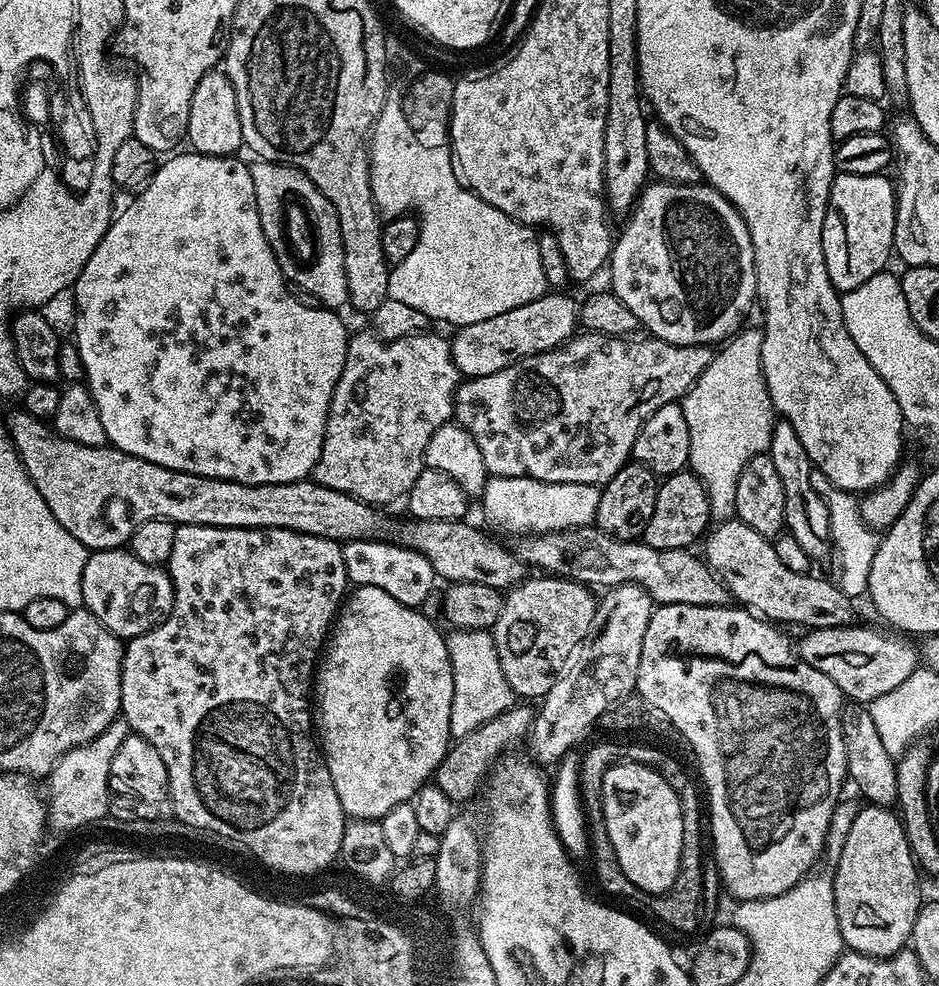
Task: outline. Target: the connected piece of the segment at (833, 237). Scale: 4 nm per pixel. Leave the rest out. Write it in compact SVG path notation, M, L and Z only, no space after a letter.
M841 172L832 178L822 226L822 254L826 258L832 287L841 294L885 271L889 267L888 259L893 259L897 189L886 177L884 174L863 176Z

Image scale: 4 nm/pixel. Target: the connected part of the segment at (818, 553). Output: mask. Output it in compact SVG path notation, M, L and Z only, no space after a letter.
M777 419L766 455L774 462L774 467L778 470L778 478L782 478L782 495L786 497L784 526L787 535L797 539L802 545L802 550L806 550L806 554L814 562L820 562L827 556L829 559L833 547L828 507L824 497L818 494L818 490L810 486L812 459L806 454L806 446L802 446L798 433L794 431L794 426L790 426L788 420Z

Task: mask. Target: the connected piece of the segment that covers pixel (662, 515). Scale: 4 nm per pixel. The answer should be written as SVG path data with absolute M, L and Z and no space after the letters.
M692 470L675 472L673 476L663 477L659 481L654 498L654 514L650 514L650 522L646 522L642 540L654 550L691 549L692 543L696 539L699 541L709 531L711 520L708 489L700 481L699 475Z

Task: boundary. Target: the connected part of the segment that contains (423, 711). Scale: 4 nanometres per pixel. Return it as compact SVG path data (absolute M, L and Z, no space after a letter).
M378 586L353 587L347 593L342 611L330 629L326 651L319 657L314 673L314 728L318 733L318 744L323 758L330 770L330 778L334 778L334 790L338 790L338 802L342 802L345 817L352 820L380 821L386 814L390 814L390 810L394 810L394 806L409 803L415 797L416 791L435 777L436 768L448 753L450 741L453 739L450 730L450 706L454 698L454 678L448 657L448 642L445 633L440 633L435 622L422 613L420 608L411 608L398 602L398 598L390 598L390 594L386 594L386 590L378 590Z

